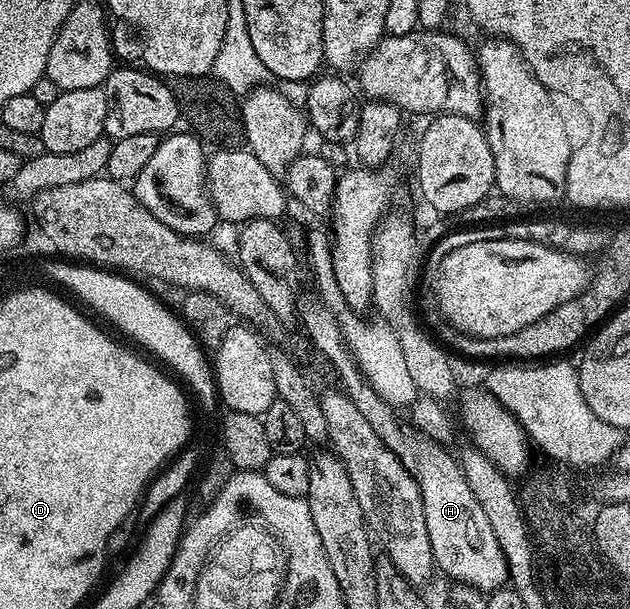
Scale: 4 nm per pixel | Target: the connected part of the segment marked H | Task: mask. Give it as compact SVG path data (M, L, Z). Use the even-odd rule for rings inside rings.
M303 294L298 304L298 318L301 330L306 330L310 343L334 366L338 374L337 386L360 409L362 416L372 425L376 437L398 455L398 460L408 469L408 473L418 483L424 505L424 525L428 525L428 541L432 541L434 566L454 583L475 587L489 593L500 591L507 586L509 575L508 561L501 551L501 545L493 533L488 516L481 509L469 482L465 479L459 460L445 451L437 439L429 439L424 432L404 421L397 415L395 404L384 401L376 389L372 389L362 376L362 371L353 353L342 336L338 317L330 304L317 294Z

